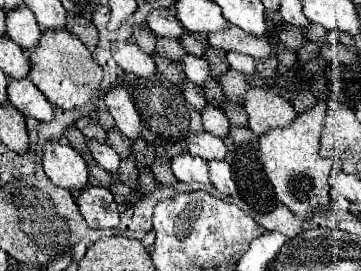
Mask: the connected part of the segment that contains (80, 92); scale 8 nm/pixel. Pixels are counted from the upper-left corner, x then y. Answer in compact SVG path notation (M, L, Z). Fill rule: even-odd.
M66 29L42 31L38 45L26 53L30 59L28 79L44 93L52 105L62 109L82 109L92 99L92 95L96 95L102 79L102 67L96 63L84 43Z

